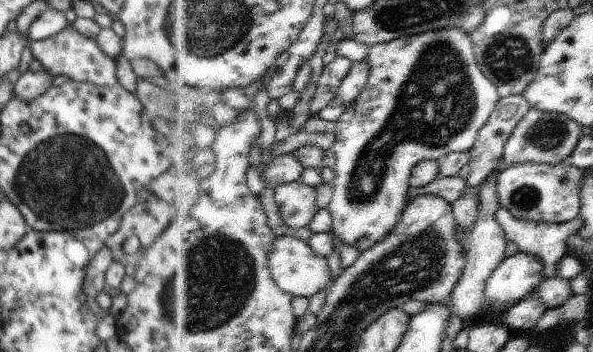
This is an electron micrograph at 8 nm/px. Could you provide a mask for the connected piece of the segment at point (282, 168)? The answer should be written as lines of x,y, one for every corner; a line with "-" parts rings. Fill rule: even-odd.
293,153
273,159
264,170
265,186
277,190
284,185
299,181
305,168
303,162

